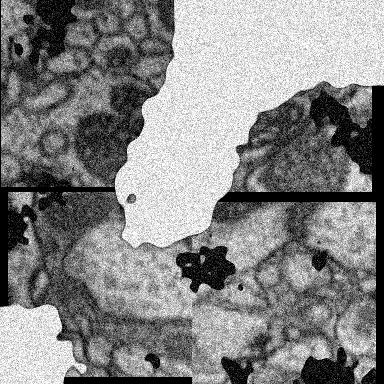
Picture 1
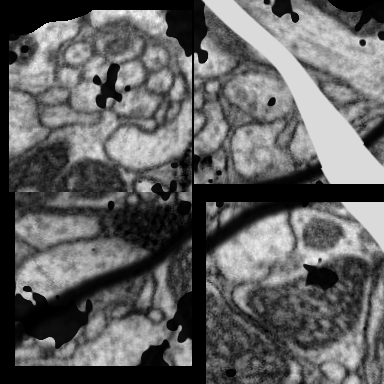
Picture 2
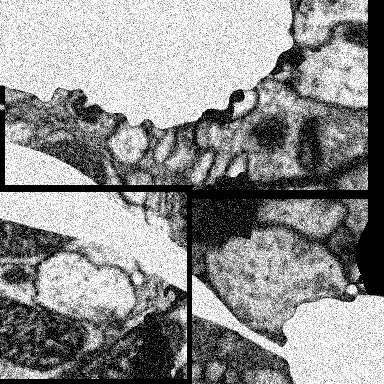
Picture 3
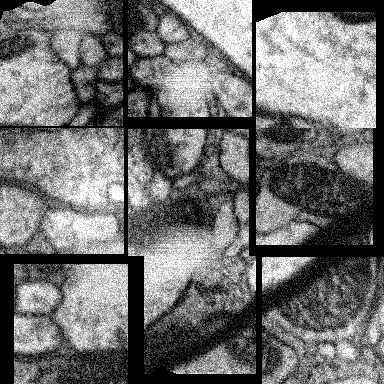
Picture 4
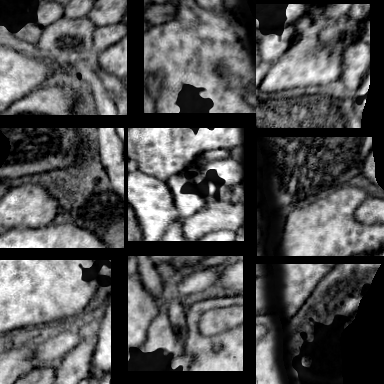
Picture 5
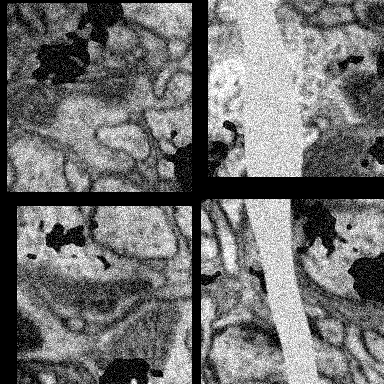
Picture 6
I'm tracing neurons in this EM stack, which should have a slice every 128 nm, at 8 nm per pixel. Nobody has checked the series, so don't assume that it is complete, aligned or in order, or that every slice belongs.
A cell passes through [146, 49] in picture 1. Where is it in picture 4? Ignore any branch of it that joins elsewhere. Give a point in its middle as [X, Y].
[84, 79]

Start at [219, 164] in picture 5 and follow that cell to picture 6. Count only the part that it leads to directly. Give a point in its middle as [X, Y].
[168, 169]

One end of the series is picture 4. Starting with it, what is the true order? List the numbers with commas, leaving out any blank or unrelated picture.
4, 3, 2, 1, 6, 5

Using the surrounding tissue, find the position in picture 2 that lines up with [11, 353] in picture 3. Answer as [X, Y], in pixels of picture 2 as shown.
[340, 335]

